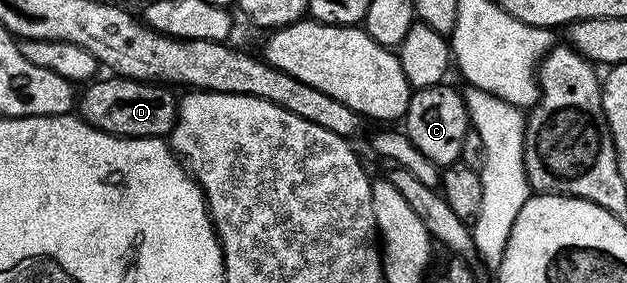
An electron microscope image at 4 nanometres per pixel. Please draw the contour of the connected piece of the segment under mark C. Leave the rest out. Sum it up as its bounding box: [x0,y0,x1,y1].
[402,85,470,168]

